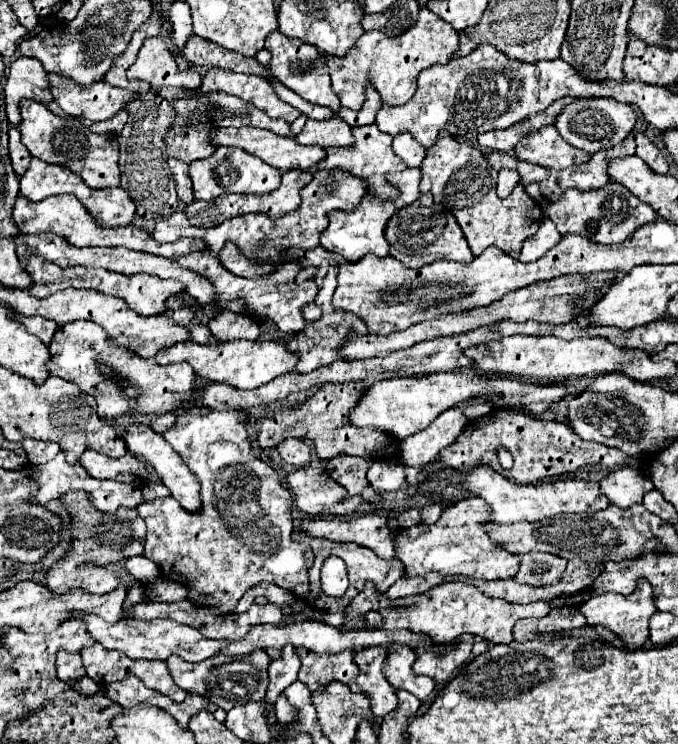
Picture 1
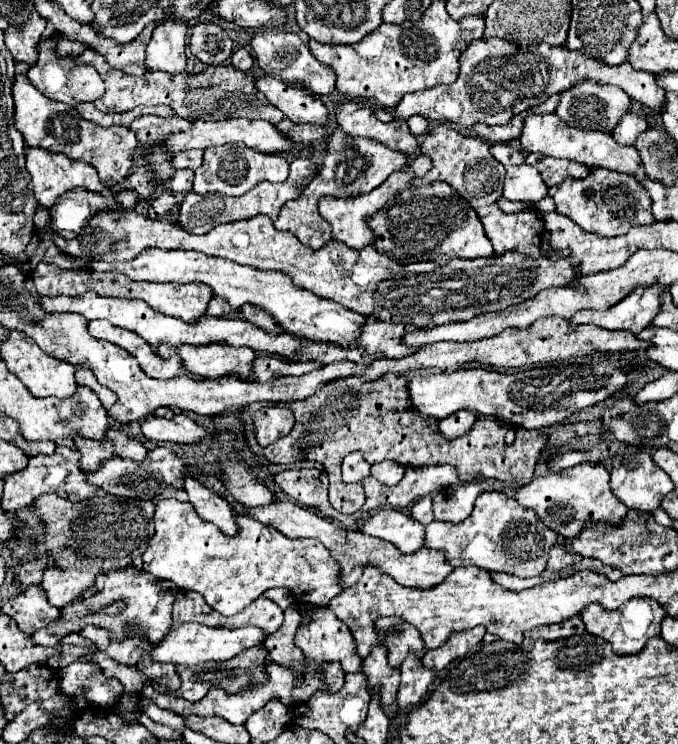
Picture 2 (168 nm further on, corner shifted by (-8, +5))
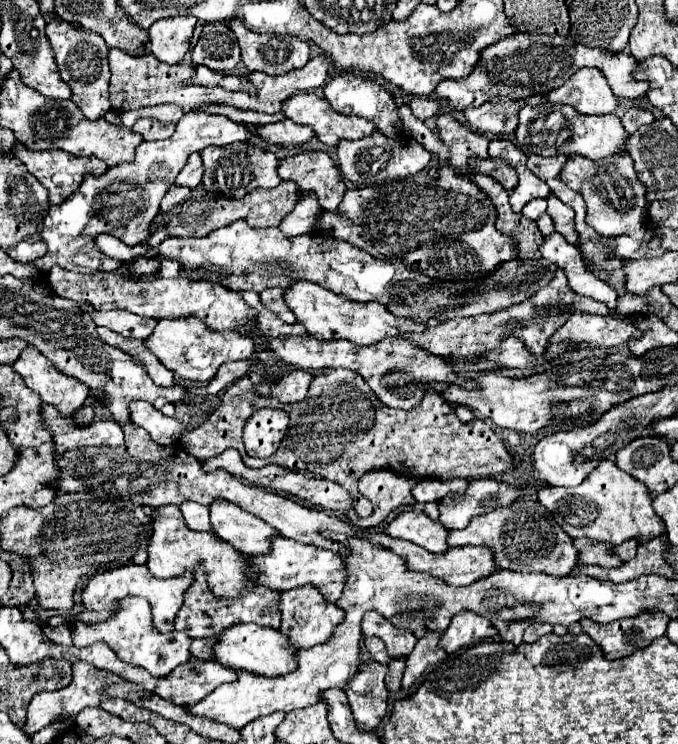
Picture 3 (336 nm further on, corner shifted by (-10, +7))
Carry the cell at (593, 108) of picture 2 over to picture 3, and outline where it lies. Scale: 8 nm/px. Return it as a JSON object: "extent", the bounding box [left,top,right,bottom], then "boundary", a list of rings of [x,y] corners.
{"extent":[547,69,617,115],"boundary":[[[579,69],[561,87],[547,93],[551,103],[571,105],[583,115],[609,115],[617,109],[617,97],[613,95],[605,75],[595,69]]]}

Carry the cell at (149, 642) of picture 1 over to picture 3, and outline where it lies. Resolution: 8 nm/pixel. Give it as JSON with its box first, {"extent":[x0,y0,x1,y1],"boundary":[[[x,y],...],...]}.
{"extent":[213,623,295,675],"boundary":[[[239,623],[235,627],[227,627],[217,635],[215,647],[213,647],[213,661],[225,665],[225,667],[235,667],[235,669],[247,669],[247,671],[255,671],[263,665],[263,671],[255,671],[259,675],[285,675],[289,671],[293,671],[295,665],[295,649],[291,647],[289,639],[271,627],[259,627],[259,625],[251,625],[251,623]]]}

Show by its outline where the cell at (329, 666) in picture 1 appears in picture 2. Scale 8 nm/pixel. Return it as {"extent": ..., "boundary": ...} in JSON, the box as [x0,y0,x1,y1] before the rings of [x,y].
{"extent":[295,603,361,673],"boundary":[[[295,603],[295,607],[301,615],[307,613],[311,617],[309,623],[299,625],[299,629],[295,633],[295,645],[303,651],[303,655],[309,661],[341,661],[345,673],[353,673],[353,671],[361,669],[361,657],[355,651],[349,627],[343,621],[339,621],[331,613],[329,607],[315,607],[315,605],[305,605],[305,603]]]}

